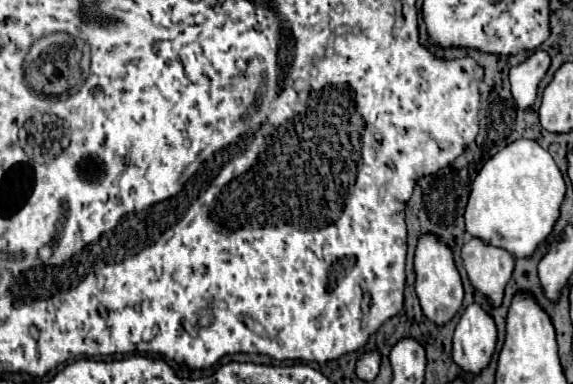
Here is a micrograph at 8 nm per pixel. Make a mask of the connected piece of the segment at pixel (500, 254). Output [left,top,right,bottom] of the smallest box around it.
[461,237,515,305]

